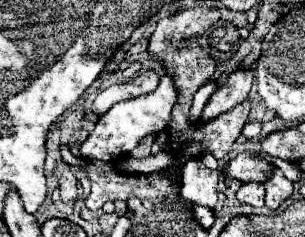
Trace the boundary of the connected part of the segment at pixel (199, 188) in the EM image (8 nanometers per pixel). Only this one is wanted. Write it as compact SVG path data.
M186 163L182 169L180 197L190 203L214 209L218 201L218 189L216 189L218 181L220 173L210 171L204 163Z

